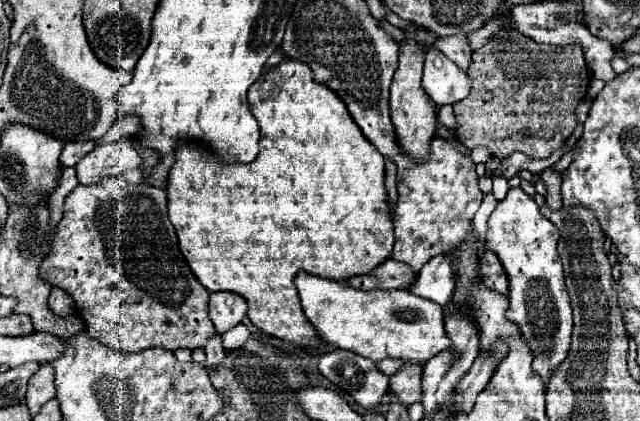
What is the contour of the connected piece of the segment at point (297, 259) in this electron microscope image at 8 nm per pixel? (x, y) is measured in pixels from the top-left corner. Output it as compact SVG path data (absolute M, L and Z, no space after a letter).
M285 59L281 61L275 69L271 69L269 73L261 75L249 89L247 95L249 101L249 109L255 115L257 123L259 123L259 155L253 163L237 163L237 165L221 165L217 161L217 157L213 153L209 153L205 147L201 147L199 143L187 143L187 145L179 145L177 149L177 161L173 165L173 169L169 171L169 181L167 181L167 199L169 199L169 221L173 223L177 237L179 237L179 247L183 257L187 259L191 271L195 273L195 277L203 283L205 289L209 291L231 291L241 295L247 301L247 317L249 321L263 333L283 339L291 345L299 345L299 347L311 347L311 349L319 349L323 343L319 341L319 335L315 333L313 325L307 323L305 313L301 311L301 303L299 303L299 295L297 295L297 287L295 287L295 277L297 273L305 271L323 279L333 279L333 281L345 281L351 275L363 275L363 273L371 273L371 269L375 269L377 265L381 265L383 261L387 261L391 257L391 249L393 249L393 225L391 225L391 209L387 209L387 189L385 189L385 157L363 137L363 133L357 129L357 123L351 119L347 107L343 105L343 101L331 91L327 89L323 83L317 83L313 79L311 69L297 61L297 59Z

